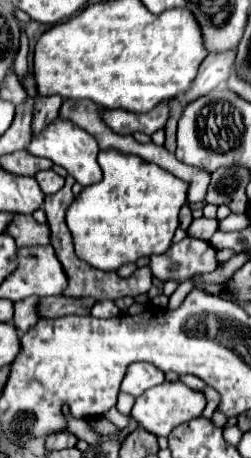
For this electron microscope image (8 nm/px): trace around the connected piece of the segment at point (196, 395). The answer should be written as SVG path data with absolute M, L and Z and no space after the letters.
M163 382L159 386L153 386L149 390L145 390L141 396L135 398L135 406L131 410L131 416L149 432L153 432L155 436L169 436L169 432L187 422L193 420L197 416L201 416L205 408L205 396L201 392L191 390L189 386L185 386L183 382Z

